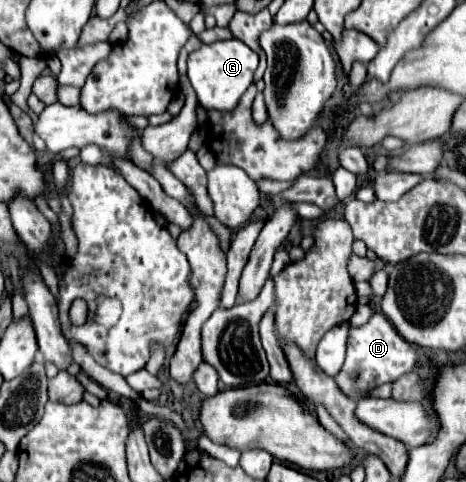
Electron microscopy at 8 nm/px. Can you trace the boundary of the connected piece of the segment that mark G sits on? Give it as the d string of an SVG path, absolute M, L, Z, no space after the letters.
M236 39L202 45L200 49L188 55L188 79L198 95L198 103L204 109L232 111L238 105L244 91L250 87L256 67L258 67L258 53L248 49L248 45Z

